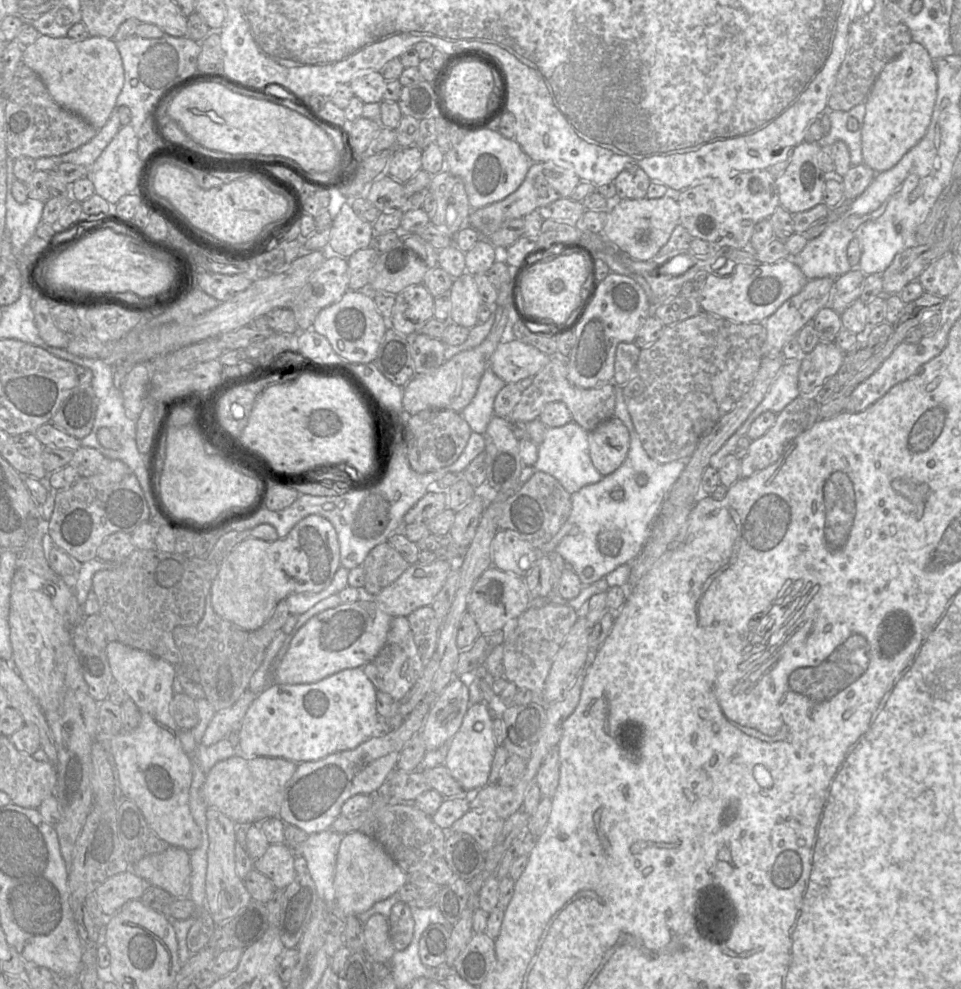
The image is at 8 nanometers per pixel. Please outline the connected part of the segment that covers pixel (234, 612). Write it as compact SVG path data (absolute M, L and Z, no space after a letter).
M311 514L284 538L267 542L248 538L238 543L223 561L210 595L215 613L235 626L255 631L271 617L278 602L293 593L316 594L331 583L340 564L336 530L328 519Z

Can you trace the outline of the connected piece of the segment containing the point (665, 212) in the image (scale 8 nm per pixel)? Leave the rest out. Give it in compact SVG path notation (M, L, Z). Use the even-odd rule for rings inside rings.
M664 195L656 199L623 199L608 212L601 235L630 258L648 261L667 243L679 222L678 202L670 197Z

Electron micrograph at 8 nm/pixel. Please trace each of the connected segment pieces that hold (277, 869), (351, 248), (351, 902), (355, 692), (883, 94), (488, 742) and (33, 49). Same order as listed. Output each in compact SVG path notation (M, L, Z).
M284 843L270 844L265 853L254 862L254 869L263 875L267 876L276 889L284 890L295 878L296 872L294 869L293 855L289 852Z
M345 203L332 221L328 244L336 256L347 259L358 250L371 247L373 237L372 223L361 219L350 203Z
M359 830L343 835L337 854L334 890L344 916L358 916L375 903L398 892L407 883L407 873L390 857L383 846Z
M363 667L344 669L313 684L270 683L247 709L238 748L258 757L285 758L296 764L353 750L380 731L376 692Z
M912 40L897 57L885 65L864 102L864 164L876 173L887 171L924 137L931 122L937 87L937 74L928 51Z
M487 703L473 704L467 709L459 730L451 739L444 765L464 791L481 789L489 783L491 765L497 747L492 721L493 715Z
M40 35L23 50L23 63L44 82L56 103L80 116L96 129L109 120L124 85L123 61L116 42L100 36L84 40Z

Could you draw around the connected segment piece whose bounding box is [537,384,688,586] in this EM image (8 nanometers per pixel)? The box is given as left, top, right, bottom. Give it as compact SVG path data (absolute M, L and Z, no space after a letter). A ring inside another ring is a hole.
M615 385L614 417L618 418L629 433L629 449L621 466L600 481L582 487L571 495L571 510L565 523L558 532L537 550L540 555L556 551L579 577L583 586L588 586L615 570L623 564L630 564L641 552L648 538L651 525L658 515L662 503L685 468L688 459L679 459L669 463L659 463L651 459L643 449L628 413L622 386ZM639 474L647 476L644 486L636 483ZM577 526L579 533L575 536L568 532ZM600 529L619 531L622 546L615 556L602 554L597 546L597 534Z

